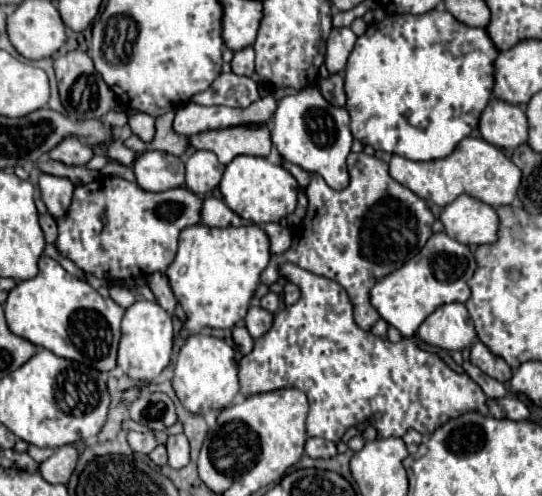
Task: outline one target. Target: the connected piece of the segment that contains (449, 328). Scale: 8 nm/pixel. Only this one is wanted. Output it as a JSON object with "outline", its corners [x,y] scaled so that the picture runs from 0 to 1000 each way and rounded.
{"outline":[[[827,611],[808,619],[771,659],[771,679],[823,708],[852,708],[871,696],[878,667],[856,611]]]}

